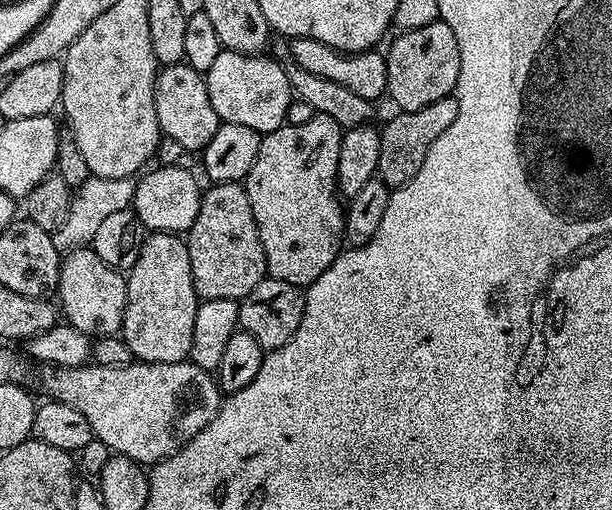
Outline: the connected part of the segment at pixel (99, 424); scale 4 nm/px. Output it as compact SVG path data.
M135 361L123 367L56 367L46 365L42 370L42 387L47 396L53 397L72 409L80 409L92 425L95 440L107 447L107 452L123 455L143 465L153 465L176 453L200 429L204 429L214 420L220 406L220 388L215 376L200 369L196 364L183 361L180 363L143 363Z

